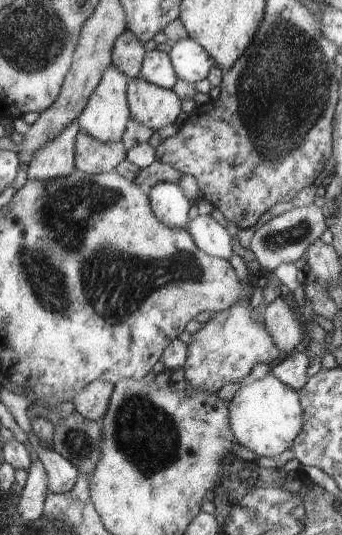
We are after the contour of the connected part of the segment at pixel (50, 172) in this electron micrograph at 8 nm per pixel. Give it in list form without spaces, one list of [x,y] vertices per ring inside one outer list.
[[[78,121],[71,122],[57,138],[47,142],[34,155],[27,169],[29,180],[56,180],[74,173],[75,144],[81,133]]]

